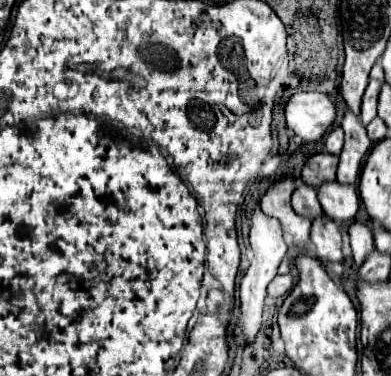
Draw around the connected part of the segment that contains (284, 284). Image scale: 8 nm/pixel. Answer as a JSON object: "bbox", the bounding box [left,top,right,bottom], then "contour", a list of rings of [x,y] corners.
{"bbox":[268,273,294,299],"contour":[[[290,273],[288,275],[276,275],[272,279],[272,283],[268,285],[268,295],[272,299],[280,299],[280,297],[284,297],[292,289],[292,285],[294,285],[294,281],[292,281]]]}

